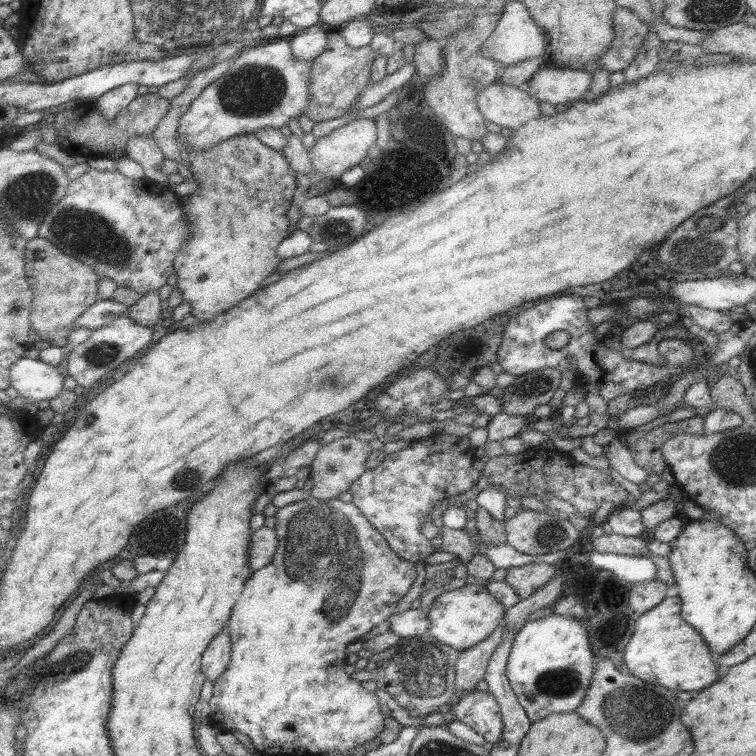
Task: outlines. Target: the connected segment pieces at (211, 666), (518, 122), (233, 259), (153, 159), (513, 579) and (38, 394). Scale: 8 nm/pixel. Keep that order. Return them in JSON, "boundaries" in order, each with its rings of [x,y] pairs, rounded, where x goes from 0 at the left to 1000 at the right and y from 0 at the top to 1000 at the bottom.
{"boundaries":[[[[302,828],[296,829],[278,848],[269,862],[266,888],[274,899],[283,902],[295,889],[299,889],[306,874],[307,848]]],[[[660,107],[643,114],[630,128],[632,146],[640,156],[677,173],[718,153],[713,136],[688,116]]],[[[320,176],[299,187],[282,190],[275,196],[251,197],[250,224],[255,230],[261,249],[255,257],[235,259],[246,283],[246,296],[253,316],[241,323],[230,343],[231,361],[235,362],[230,380],[239,384],[242,397],[251,399],[254,410],[263,426],[288,418],[323,398],[327,392],[344,384],[347,370],[370,349],[365,333],[368,325],[382,310],[384,295],[378,280],[386,270],[386,259],[393,251],[390,225],[384,220],[372,200],[362,198],[351,190],[337,176]]],[[[200,177],[173,180],[165,198],[169,208],[189,220],[193,235],[206,245],[224,246],[222,231],[214,226],[214,217],[221,209]]],[[[702,743],[671,751],[668,769],[690,791],[698,791],[735,762],[735,747],[724,743]]],[[[25,474],[13,485],[13,508],[37,530],[74,526],[82,515],[85,499],[74,484],[61,481],[56,475]]]]}

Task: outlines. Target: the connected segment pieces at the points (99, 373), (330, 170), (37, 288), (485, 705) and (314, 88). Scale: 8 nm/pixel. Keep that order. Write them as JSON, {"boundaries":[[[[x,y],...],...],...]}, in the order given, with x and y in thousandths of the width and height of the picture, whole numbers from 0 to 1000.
{"boundaries":[[[[171,413],[160,415],[146,429],[123,437],[119,446],[110,454],[95,459],[95,466],[90,474],[89,489],[91,497],[110,513],[119,513],[127,508],[132,500],[148,495],[161,479],[172,476],[185,464],[193,464],[198,459],[201,447],[204,447],[202,434],[183,429],[176,421],[172,421]]],[[[471,157],[418,185],[409,196],[413,228],[429,230],[430,235],[450,235],[454,228],[471,220],[485,206],[487,196],[497,190],[497,157]]],[[[48,313],[36,320],[32,331],[34,368],[45,388],[45,397],[40,417],[41,434],[45,435],[56,450],[65,450],[69,456],[87,458],[89,446],[98,437],[97,426],[118,405],[122,405],[131,394],[130,374],[131,362],[107,344],[82,333],[75,325],[62,316]]],[[[631,911],[608,919],[599,930],[597,943],[603,952],[619,959],[643,981],[656,984],[665,968],[663,937],[652,918]]],[[[450,42],[435,44],[429,69],[414,79],[410,91],[410,138],[405,140],[401,151],[415,163],[458,152],[471,139],[476,123],[488,112],[497,75],[499,69],[489,60],[466,63]]]]}

